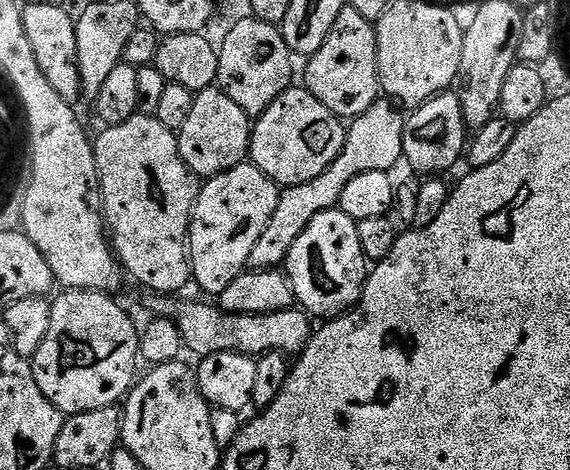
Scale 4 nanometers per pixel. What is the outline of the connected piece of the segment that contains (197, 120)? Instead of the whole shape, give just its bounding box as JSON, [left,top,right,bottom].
[179,86,252,180]

